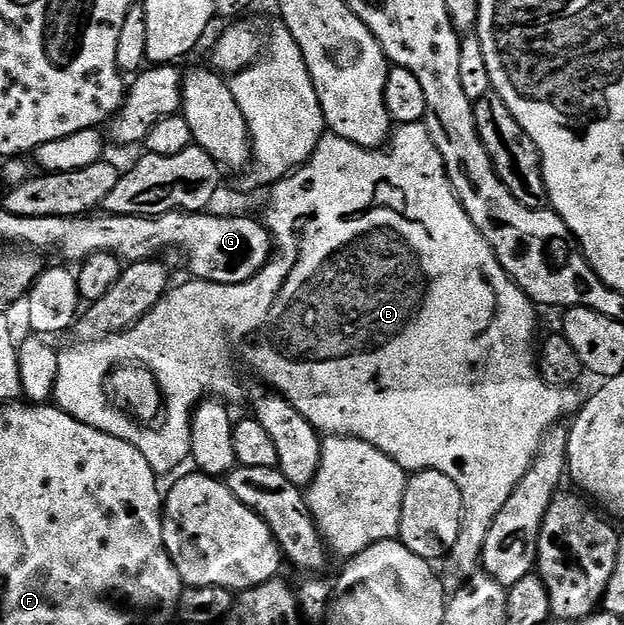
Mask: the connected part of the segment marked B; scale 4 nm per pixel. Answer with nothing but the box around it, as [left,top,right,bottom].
[52,26,582,582]

